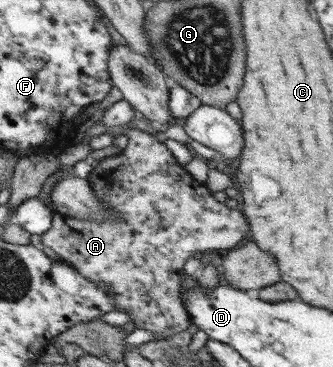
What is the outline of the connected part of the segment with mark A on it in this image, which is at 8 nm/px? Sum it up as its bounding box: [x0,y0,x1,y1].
[42,129,251,340]

